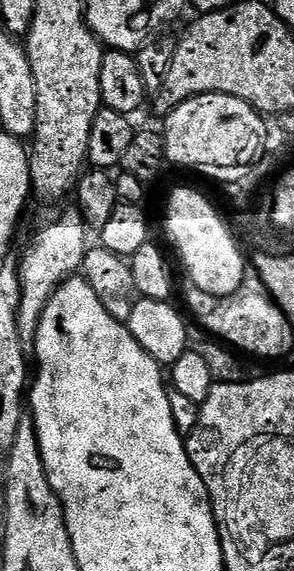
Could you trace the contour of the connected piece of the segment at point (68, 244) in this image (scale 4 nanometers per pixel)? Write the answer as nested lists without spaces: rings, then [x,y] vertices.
[[[79,212],[64,213],[57,221],[44,225],[32,237],[24,258],[18,261],[22,303],[20,304],[19,331],[26,343],[36,340],[36,329],[40,326],[40,316],[50,303],[52,297],[60,289],[60,284],[77,276],[83,270],[84,256],[88,254],[90,242],[89,230]]]

